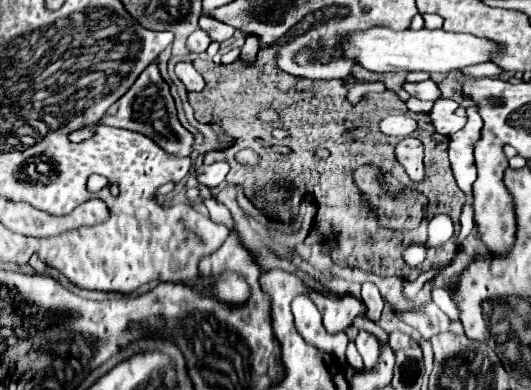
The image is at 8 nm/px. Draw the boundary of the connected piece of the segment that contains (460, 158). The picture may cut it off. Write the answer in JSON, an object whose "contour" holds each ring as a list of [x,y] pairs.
{"contour":[[[476,105],[468,107],[468,123],[450,137],[448,145],[448,157],[450,157],[450,167],[456,179],[456,185],[472,197],[472,183],[476,181],[476,165],[474,165],[474,143],[480,135],[482,129],[482,119],[478,117]]]}

